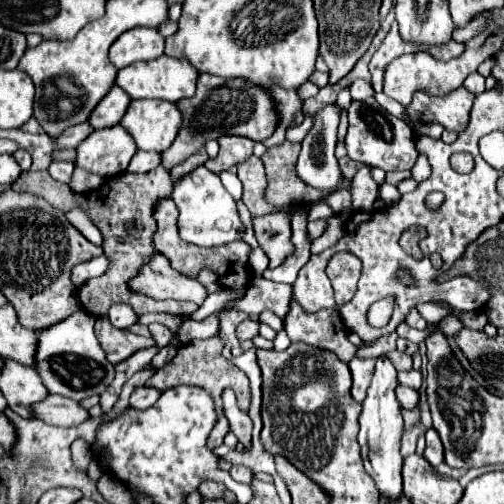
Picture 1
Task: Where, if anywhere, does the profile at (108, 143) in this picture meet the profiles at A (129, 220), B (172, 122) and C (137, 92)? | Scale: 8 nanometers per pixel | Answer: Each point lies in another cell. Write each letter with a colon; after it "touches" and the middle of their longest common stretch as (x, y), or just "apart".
A: touches (115, 175)
B: touches (130, 135)
C: apart

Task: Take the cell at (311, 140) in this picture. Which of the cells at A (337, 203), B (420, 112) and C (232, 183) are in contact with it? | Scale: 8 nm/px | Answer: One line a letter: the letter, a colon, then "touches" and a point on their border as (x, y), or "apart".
A: touches (329, 203)
B: apart
C: apart

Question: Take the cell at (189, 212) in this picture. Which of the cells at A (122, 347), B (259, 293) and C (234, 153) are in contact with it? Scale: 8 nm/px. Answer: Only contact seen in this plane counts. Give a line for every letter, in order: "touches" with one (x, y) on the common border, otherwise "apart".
A: apart
B: apart
C: touches (210, 170)

